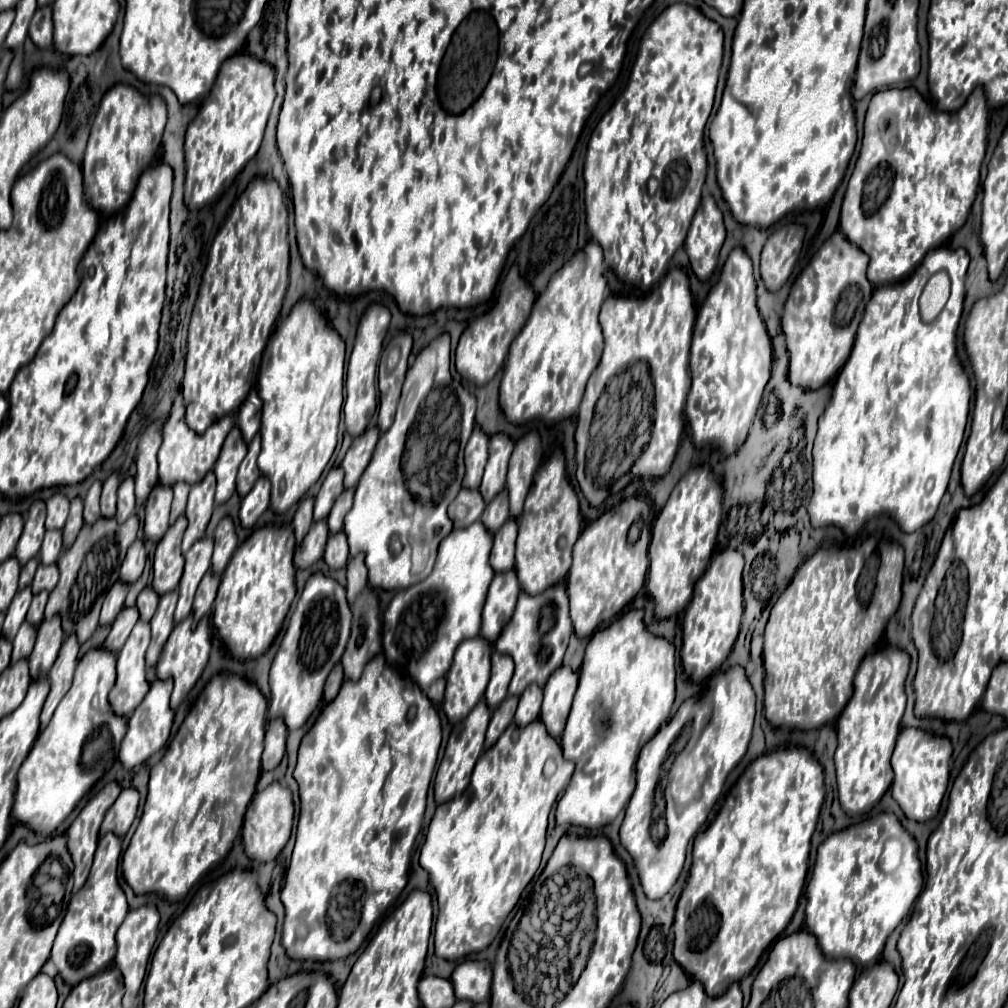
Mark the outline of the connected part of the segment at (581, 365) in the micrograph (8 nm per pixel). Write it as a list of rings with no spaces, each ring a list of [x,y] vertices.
[[[589,241],[557,273],[537,297],[533,311],[513,341],[501,379],[501,409],[511,423],[533,417],[561,421],[579,409],[585,383],[599,363],[603,337],[599,309],[605,301],[607,281],[603,275],[601,245]]]

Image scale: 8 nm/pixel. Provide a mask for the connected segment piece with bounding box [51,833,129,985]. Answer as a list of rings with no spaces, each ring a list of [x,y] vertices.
[[[115,833],[103,835],[99,839],[97,851],[95,851],[91,873],[89,873],[85,885],[71,897],[65,919],[55,937],[51,959],[53,959],[59,975],[69,985],[77,985],[79,981],[103,971],[117,953],[115,933],[129,911],[125,893],[117,881],[119,855],[121,855],[121,837],[117,837]]]

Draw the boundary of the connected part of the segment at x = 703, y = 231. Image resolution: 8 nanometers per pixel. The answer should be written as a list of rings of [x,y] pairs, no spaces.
[[[705,195],[699,203],[699,209],[691,221],[685,251],[689,255],[691,269],[695,275],[705,281],[717,267],[717,255],[725,241],[723,215],[711,195]]]

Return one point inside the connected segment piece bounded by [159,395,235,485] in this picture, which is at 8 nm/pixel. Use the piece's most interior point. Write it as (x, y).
(185, 455)

